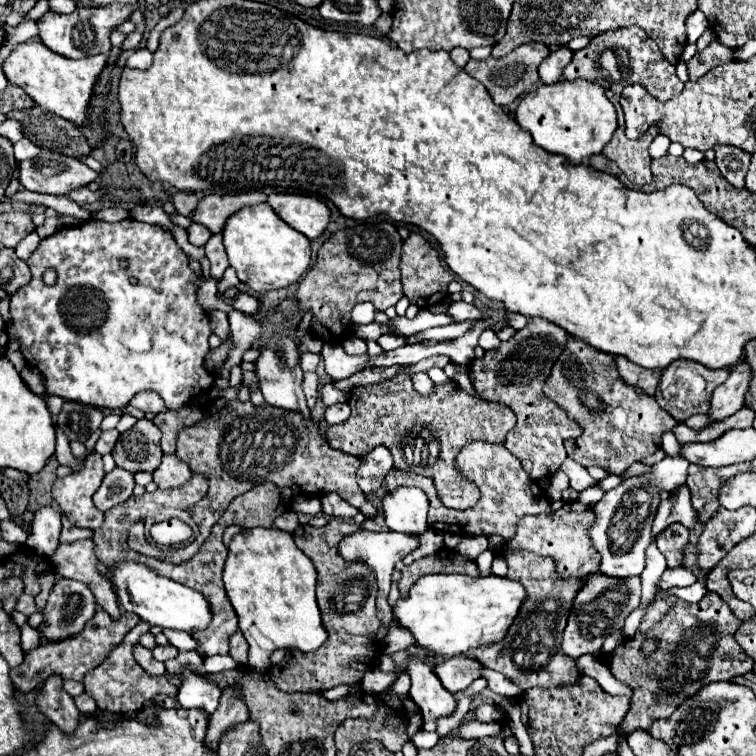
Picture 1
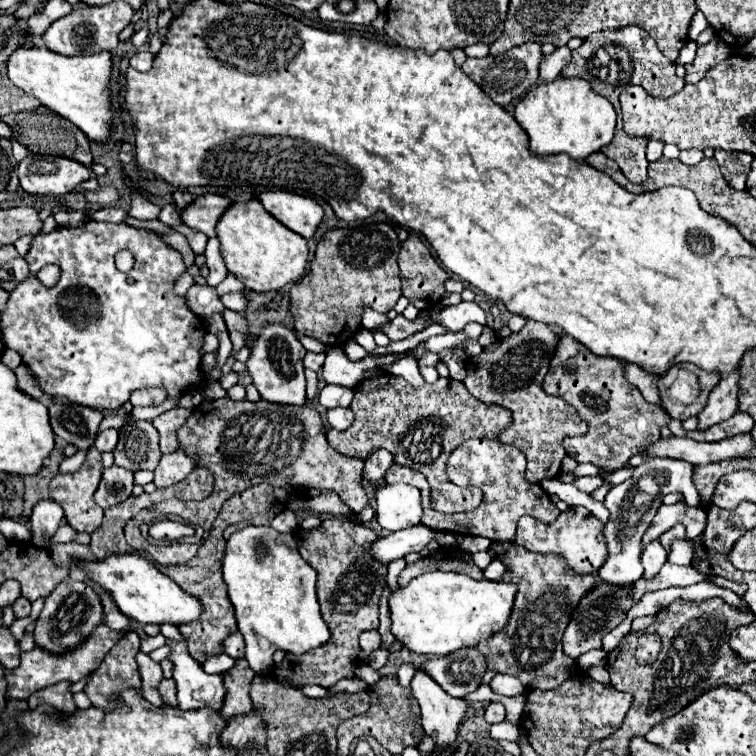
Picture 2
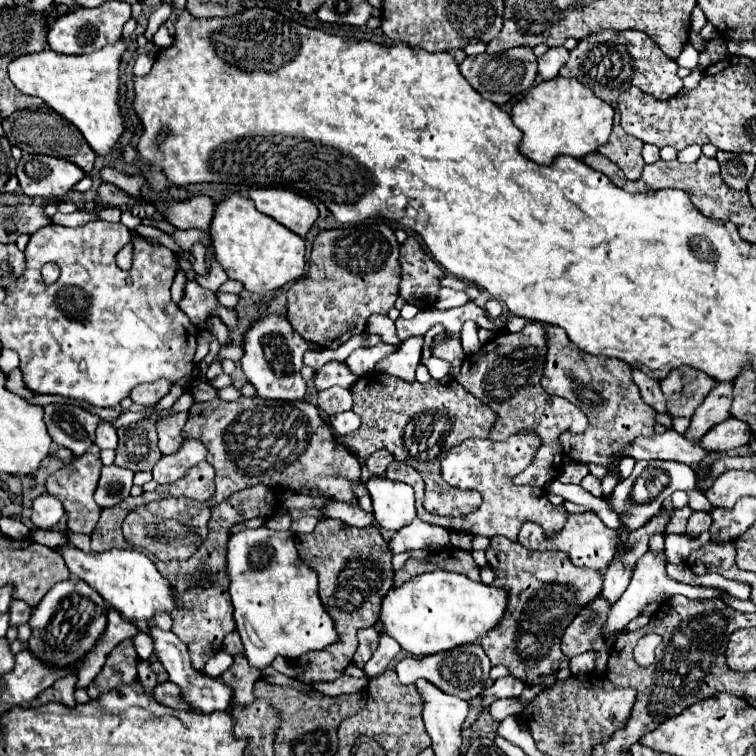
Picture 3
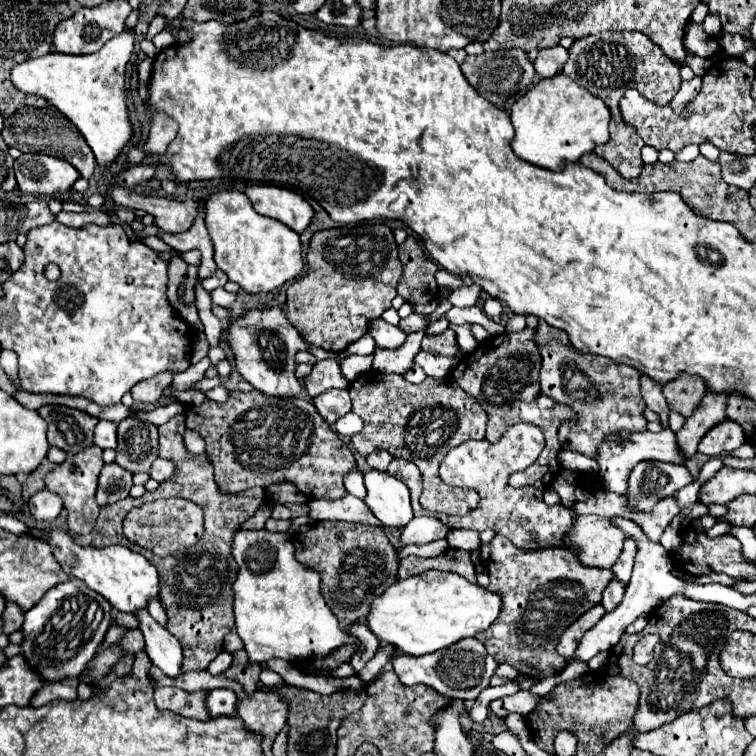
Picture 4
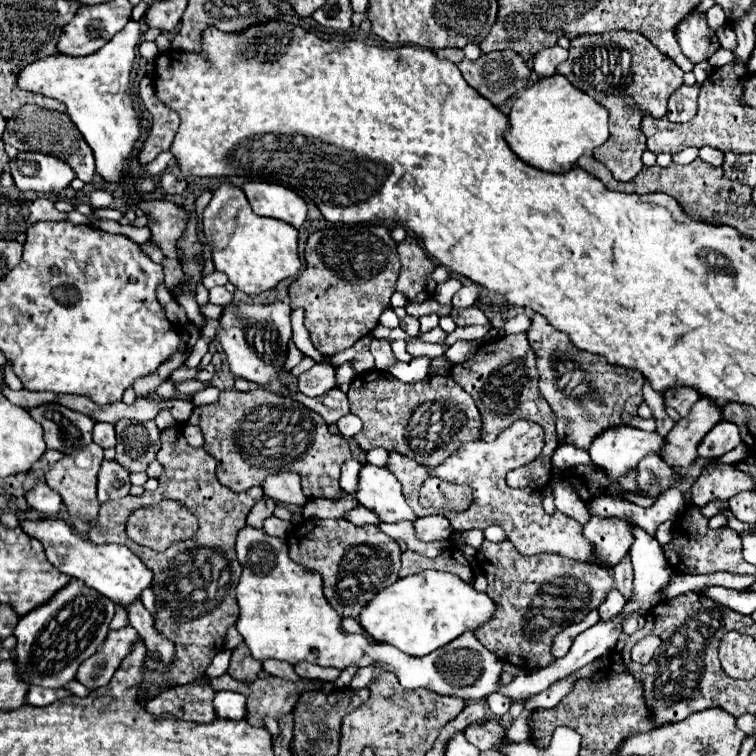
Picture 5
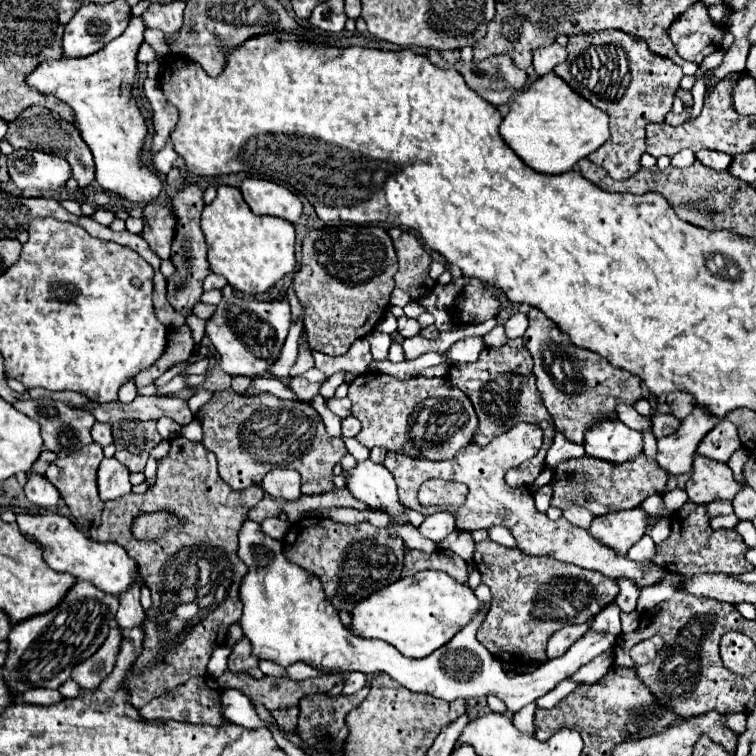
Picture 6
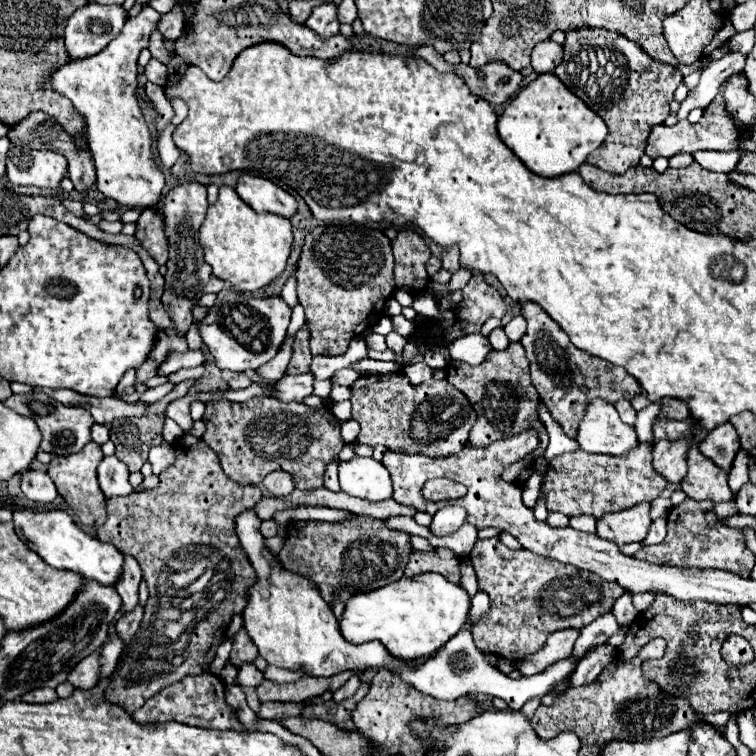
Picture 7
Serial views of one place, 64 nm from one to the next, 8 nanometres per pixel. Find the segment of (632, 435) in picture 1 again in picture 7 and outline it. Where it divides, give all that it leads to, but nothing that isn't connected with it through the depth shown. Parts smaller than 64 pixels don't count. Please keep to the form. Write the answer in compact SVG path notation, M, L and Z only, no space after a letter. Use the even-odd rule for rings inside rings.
M524 302L522 316L528 322L528 330L522 336L522 346L532 364L532 384L538 390L542 404L550 410L552 418L570 438L576 438L578 424L590 400L602 398L610 404L616 404L618 400L632 400L642 392L638 380L624 372L624 368L616 368L606 360L600 360L598 356L576 348L568 340L568 334L538 304ZM582 386L586 388L586 392L582 392Z

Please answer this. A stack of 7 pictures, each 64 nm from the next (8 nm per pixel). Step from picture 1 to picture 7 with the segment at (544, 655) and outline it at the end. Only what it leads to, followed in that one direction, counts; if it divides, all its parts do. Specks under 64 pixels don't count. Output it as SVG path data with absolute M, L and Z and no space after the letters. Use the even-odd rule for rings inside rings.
M498 538L478 540L470 552L470 560L480 590L490 596L490 610L472 630L476 646L510 662L536 654L556 630L590 624L596 616L608 612L624 592L620 584L602 580L572 564L536 556L524 548L510 550Z

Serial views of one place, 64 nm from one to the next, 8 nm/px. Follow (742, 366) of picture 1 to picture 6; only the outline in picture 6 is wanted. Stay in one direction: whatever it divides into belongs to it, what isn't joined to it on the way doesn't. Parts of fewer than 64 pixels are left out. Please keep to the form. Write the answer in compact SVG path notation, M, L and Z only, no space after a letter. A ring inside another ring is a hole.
M694 406L692 414L686 416L680 424L680 428L658 440L658 456L656 462L660 468L664 468L668 474L686 474L692 470L694 454L700 444L700 440L718 424L710 412L702 406Z

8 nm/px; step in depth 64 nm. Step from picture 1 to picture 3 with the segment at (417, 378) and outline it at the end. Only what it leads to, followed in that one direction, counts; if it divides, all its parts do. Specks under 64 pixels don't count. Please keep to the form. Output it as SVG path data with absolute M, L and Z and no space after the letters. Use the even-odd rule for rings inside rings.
M412 336L400 344L398 352L380 360L376 364L376 372L384 372L390 376L398 376L406 382L416 382L416 368L422 356L422 336Z

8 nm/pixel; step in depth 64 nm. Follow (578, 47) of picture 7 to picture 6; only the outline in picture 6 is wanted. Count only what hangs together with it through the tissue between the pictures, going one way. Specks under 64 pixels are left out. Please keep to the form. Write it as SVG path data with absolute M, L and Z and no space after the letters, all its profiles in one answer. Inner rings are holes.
M620 30L570 36L566 50L568 58L554 68L554 74L610 116L610 140L588 158L602 166L614 180L628 180L640 170L640 156L646 152L644 126L648 122L662 122L670 112L684 72L672 60L654 54L642 38Z

